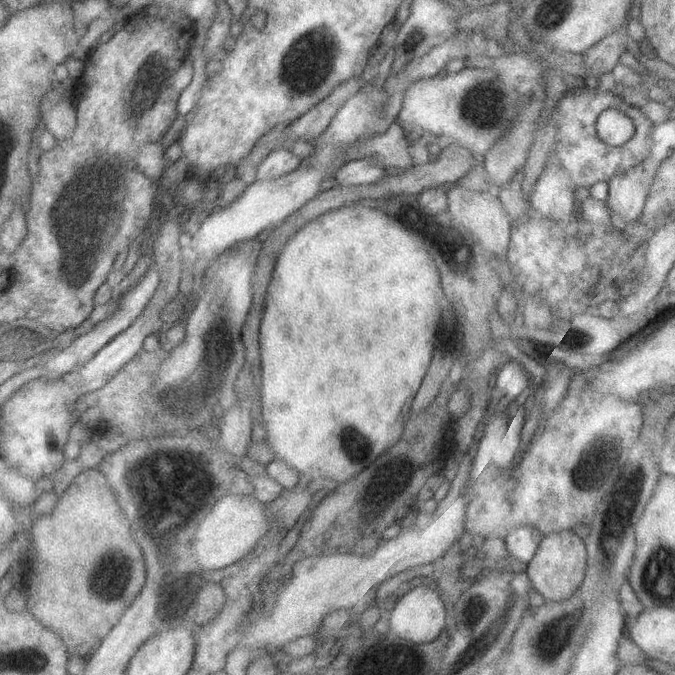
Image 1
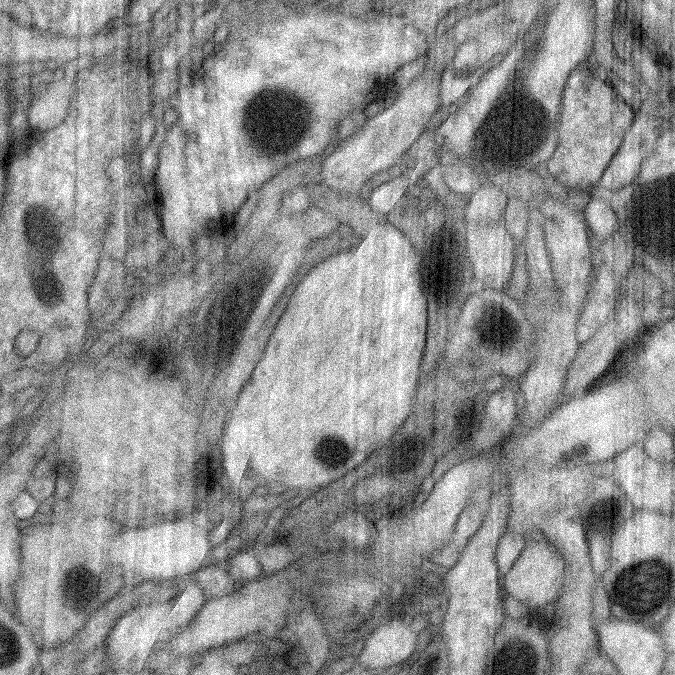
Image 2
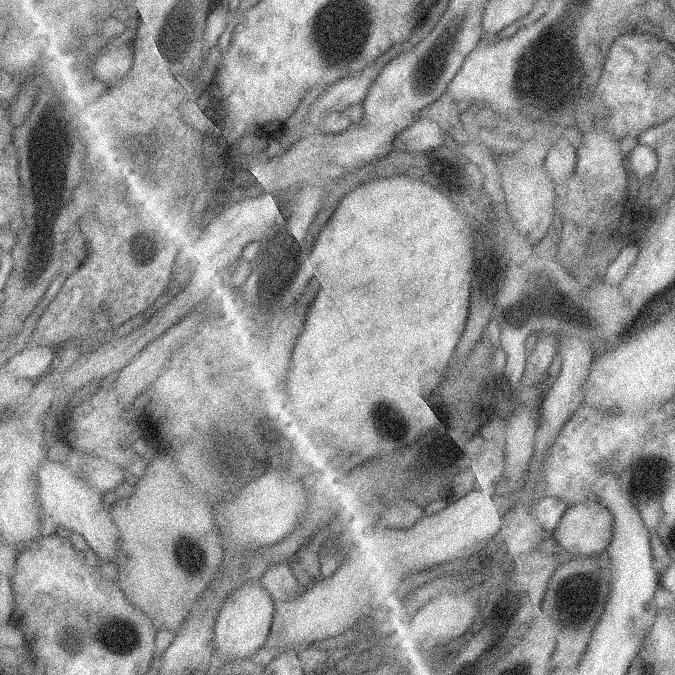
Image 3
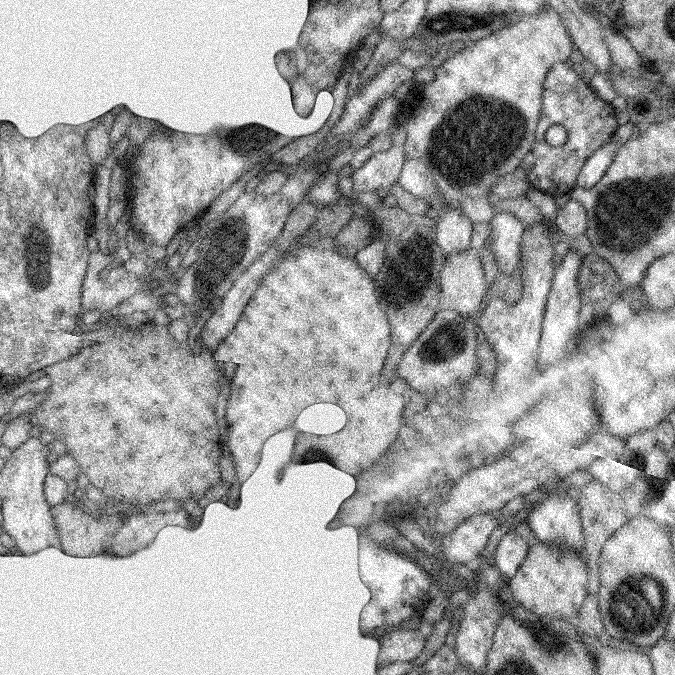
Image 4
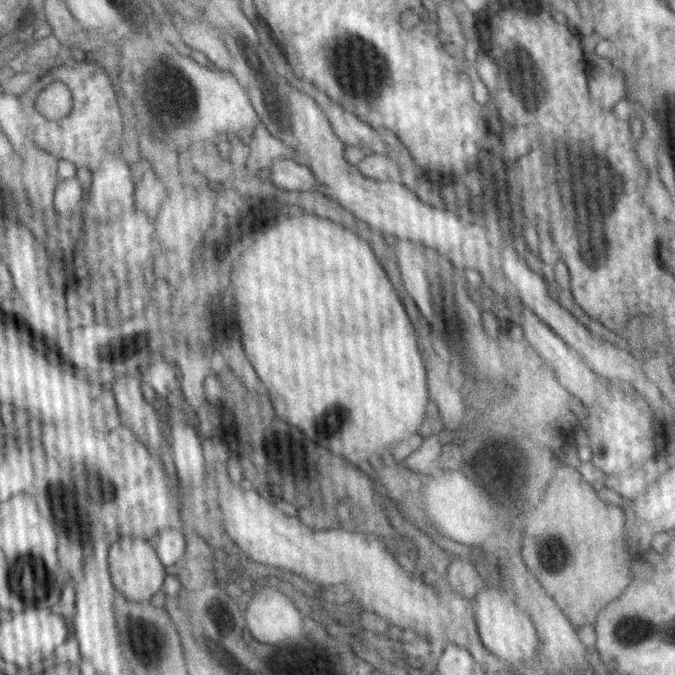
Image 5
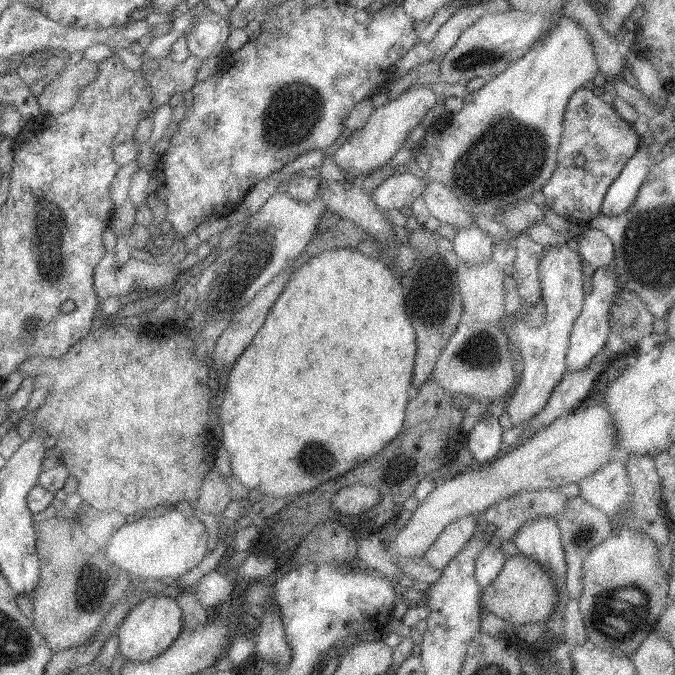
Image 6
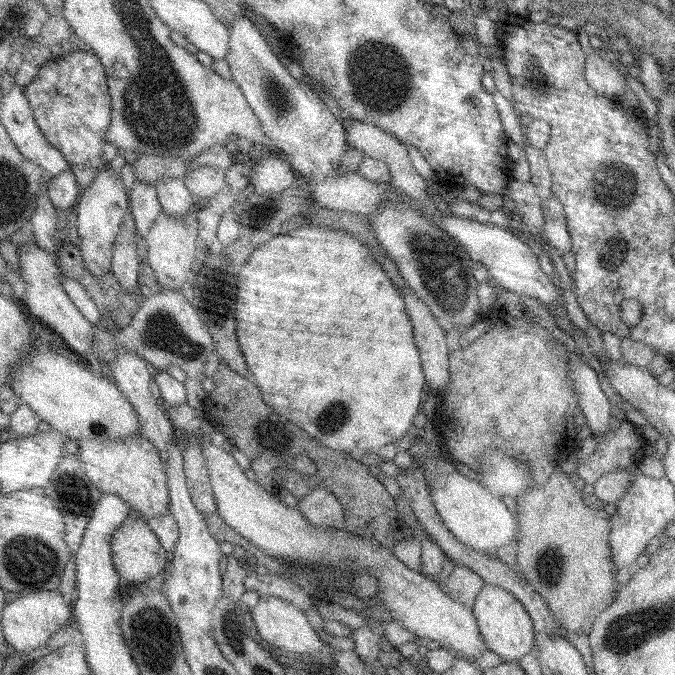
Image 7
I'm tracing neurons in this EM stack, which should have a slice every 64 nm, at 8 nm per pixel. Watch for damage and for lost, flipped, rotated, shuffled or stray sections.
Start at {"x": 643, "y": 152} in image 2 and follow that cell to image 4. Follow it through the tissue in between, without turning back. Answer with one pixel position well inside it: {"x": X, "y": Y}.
{"x": 594, "y": 170}

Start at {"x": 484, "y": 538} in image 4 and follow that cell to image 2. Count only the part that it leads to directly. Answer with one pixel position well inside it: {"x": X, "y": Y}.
{"x": 476, "y": 507}

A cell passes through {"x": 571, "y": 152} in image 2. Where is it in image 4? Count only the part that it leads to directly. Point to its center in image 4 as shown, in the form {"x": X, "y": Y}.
{"x": 568, "y": 102}

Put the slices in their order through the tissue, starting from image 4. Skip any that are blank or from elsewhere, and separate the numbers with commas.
4, 6, 2, 7, 3, 5, 1

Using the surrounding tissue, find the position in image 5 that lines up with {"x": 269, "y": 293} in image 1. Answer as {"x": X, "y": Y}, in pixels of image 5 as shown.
{"x": 391, "y": 290}

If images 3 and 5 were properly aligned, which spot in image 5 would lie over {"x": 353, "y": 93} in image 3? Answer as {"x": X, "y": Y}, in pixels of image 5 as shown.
{"x": 352, "y": 135}

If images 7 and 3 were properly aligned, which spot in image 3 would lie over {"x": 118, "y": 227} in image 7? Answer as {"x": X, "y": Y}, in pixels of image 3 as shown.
{"x": 584, "y": 191}

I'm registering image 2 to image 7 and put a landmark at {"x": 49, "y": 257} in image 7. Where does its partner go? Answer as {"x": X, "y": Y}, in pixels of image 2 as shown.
{"x": 619, "y": 281}

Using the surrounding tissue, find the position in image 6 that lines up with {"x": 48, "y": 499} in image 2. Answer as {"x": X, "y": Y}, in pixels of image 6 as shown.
{"x": 60, "y": 492}

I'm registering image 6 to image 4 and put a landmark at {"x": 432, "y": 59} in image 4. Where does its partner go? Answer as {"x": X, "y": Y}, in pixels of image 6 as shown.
{"x": 461, "y": 91}

